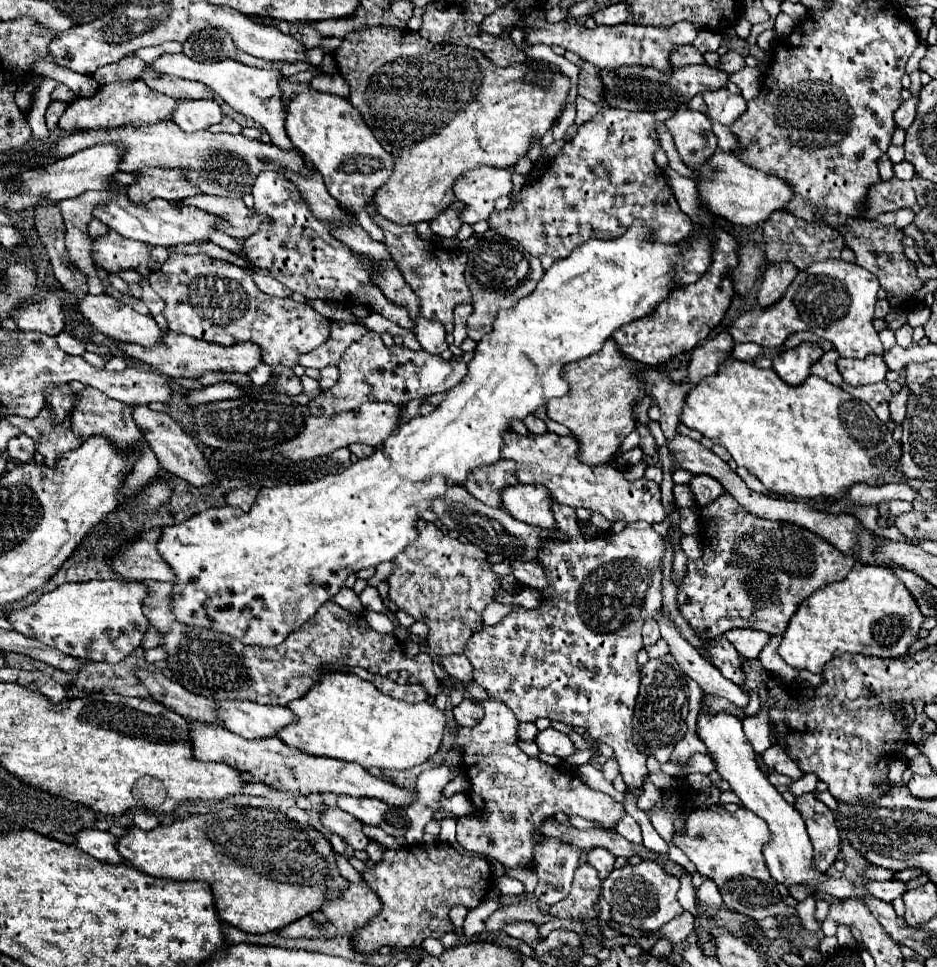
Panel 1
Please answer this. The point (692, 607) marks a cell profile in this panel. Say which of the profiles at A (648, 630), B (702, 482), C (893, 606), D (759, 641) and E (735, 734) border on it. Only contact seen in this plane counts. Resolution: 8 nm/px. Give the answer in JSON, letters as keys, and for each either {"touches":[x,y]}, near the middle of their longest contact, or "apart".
{"A":"apart","B":{"touches":[711,499]},"C":{"touches":[812,594]},"D":{"touches":[747,627]},"E":"apart"}

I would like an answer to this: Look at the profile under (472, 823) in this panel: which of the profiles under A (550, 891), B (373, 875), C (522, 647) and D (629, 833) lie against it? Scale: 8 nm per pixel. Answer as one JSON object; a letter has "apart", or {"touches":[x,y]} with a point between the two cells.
{"A":{"touches":[533,850]},"B":{"touches":[476,854]},"C":{"touches":[506,705]},"D":{"touches":[618,822]}}

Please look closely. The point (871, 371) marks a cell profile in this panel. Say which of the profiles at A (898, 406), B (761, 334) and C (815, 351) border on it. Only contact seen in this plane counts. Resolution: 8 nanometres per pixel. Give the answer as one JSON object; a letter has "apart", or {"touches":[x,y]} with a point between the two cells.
{"A":"apart","B":{"touches":[861,358]},"C":"apart"}

